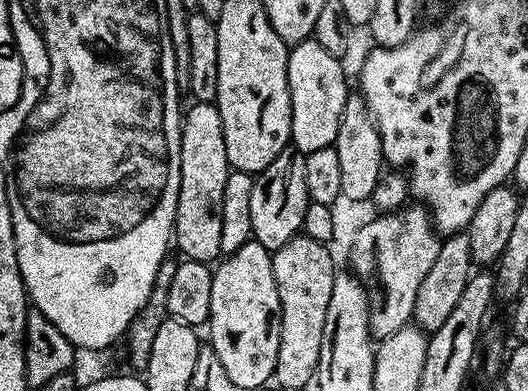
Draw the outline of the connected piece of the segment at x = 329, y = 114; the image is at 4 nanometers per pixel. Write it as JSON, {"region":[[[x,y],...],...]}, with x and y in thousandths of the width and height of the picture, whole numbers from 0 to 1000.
{"region":[[[595,102],[549,120],[544,143],[544,223],[551,238],[549,371],[576,399],[600,389],[600,379],[634,371],[661,238],[650,164]]]}

